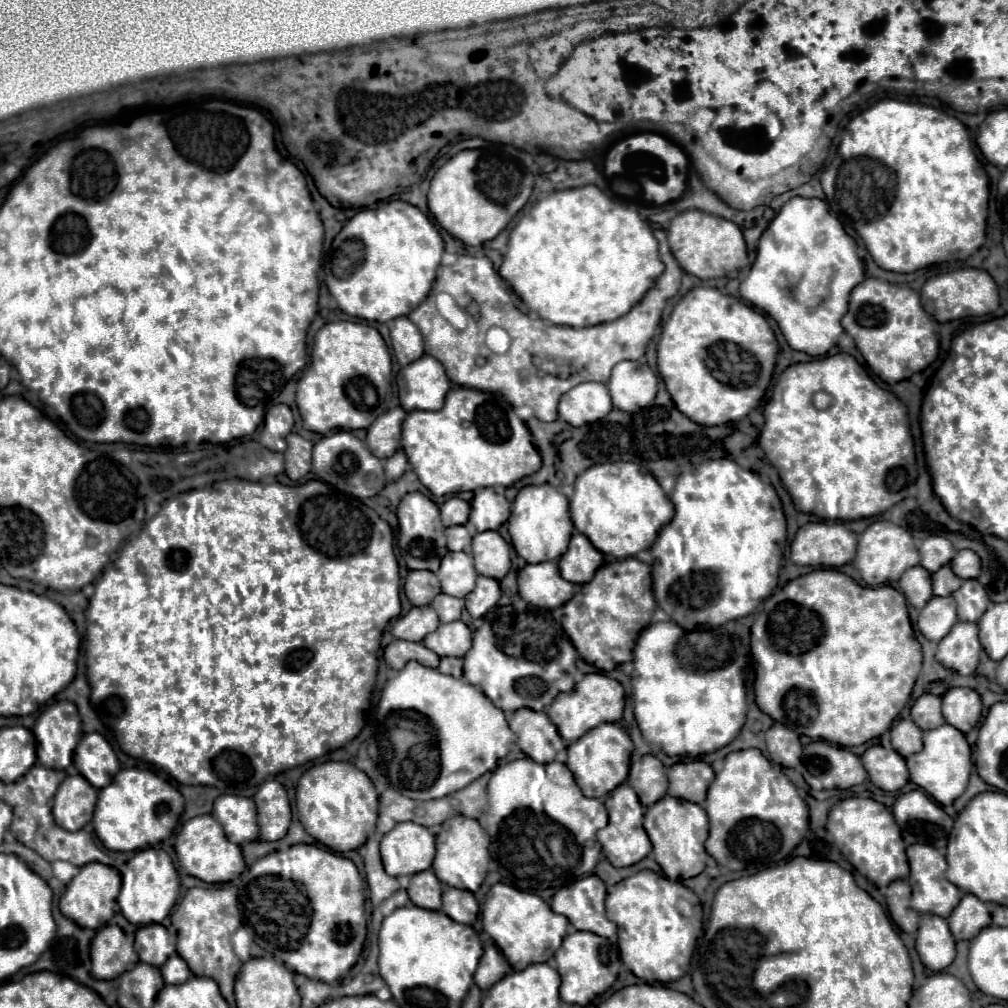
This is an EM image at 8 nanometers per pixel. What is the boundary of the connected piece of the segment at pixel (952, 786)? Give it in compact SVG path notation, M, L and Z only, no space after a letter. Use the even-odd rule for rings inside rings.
M946 723L934 731L924 733L924 749L920 753L906 757L906 765L910 771L910 779L916 785L928 791L940 805L952 805L968 785L968 777L972 769L970 745L966 743L964 733L960 733L956 727L950 727Z

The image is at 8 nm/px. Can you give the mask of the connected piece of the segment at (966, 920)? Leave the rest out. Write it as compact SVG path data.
M964 895L958 907L946 919L954 939L972 939L990 925L988 905L974 895Z

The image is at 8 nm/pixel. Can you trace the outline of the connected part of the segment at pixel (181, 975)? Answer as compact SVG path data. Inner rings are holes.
M172 955L162 967L162 977L164 981L170 985L170 983L186 983L186 979L192 977L190 969L186 967L186 961L180 957L180 955Z

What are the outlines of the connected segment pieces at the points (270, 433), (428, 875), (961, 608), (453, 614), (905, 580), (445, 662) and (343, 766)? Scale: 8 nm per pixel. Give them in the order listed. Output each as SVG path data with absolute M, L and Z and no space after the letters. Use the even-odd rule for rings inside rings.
M272 405L266 411L264 427L260 433L260 443L270 451L284 451L286 449L286 435L294 427L294 417L288 405Z
M432 869L416 873L410 877L410 887L408 887L408 897L414 905L422 909L440 909L440 897L442 897L442 885L438 883L436 875Z
M976 579L964 581L960 585L960 589L952 593L952 597L956 599L958 619L968 621L968 623L976 623L984 615L984 611L988 609L988 603L990 603L986 589Z
M446 593L436 595L436 599L432 601L432 609L438 613L440 623L450 623L450 621L460 619L462 607L464 607L464 599L456 599Z
M912 567L906 571L900 581L898 581L900 591L906 595L908 603L916 609L922 609L930 597L932 597L932 583L930 583L930 573L924 567Z
M442 657L438 671L452 675L452 677L462 677L462 659L458 657Z
M326 761L320 765L310 767L298 781L296 785L296 809L298 809L298 817L302 827L322 845L330 847L336 853L346 853L352 849L358 849L370 833L370 825L372 831L376 829L376 815L378 815L378 793L374 789L374 783L370 781L370 777L360 771L358 767L354 767L352 763L336 763L336 761Z

